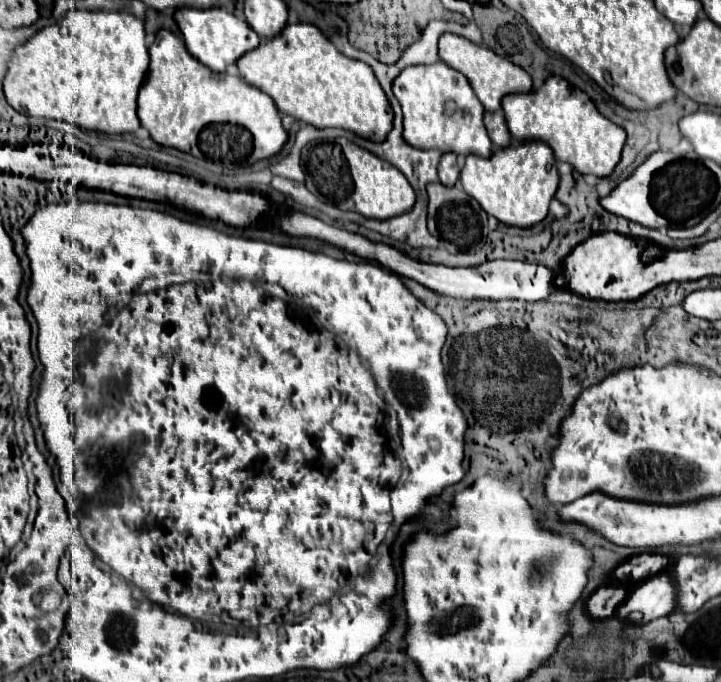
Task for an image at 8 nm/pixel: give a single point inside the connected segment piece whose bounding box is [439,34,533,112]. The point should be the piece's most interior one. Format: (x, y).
(491, 76)

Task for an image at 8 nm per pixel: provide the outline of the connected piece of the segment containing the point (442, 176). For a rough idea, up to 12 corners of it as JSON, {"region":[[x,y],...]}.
{"region":[[443,154],[439,182],[453,186],[459,178],[459,158]]}

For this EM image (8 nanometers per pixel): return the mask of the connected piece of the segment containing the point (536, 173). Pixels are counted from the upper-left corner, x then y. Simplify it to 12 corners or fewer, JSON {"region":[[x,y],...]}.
{"region":[[541,140],[467,156],[465,192],[501,224],[547,216],[557,176]]}

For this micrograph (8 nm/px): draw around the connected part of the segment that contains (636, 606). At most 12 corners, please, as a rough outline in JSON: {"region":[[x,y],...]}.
{"region":[[667,572],[635,588],[617,616],[651,622],[675,610]]}

